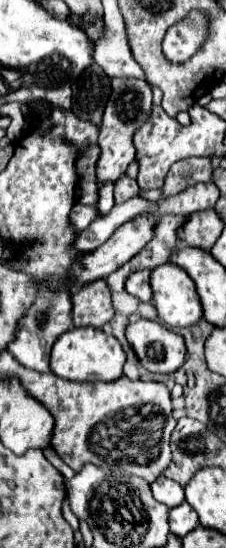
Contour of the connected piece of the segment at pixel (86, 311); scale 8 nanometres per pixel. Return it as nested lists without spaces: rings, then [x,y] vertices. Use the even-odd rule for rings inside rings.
[[[104,280],[90,282],[72,294],[74,326],[102,328],[114,318],[110,288]]]

